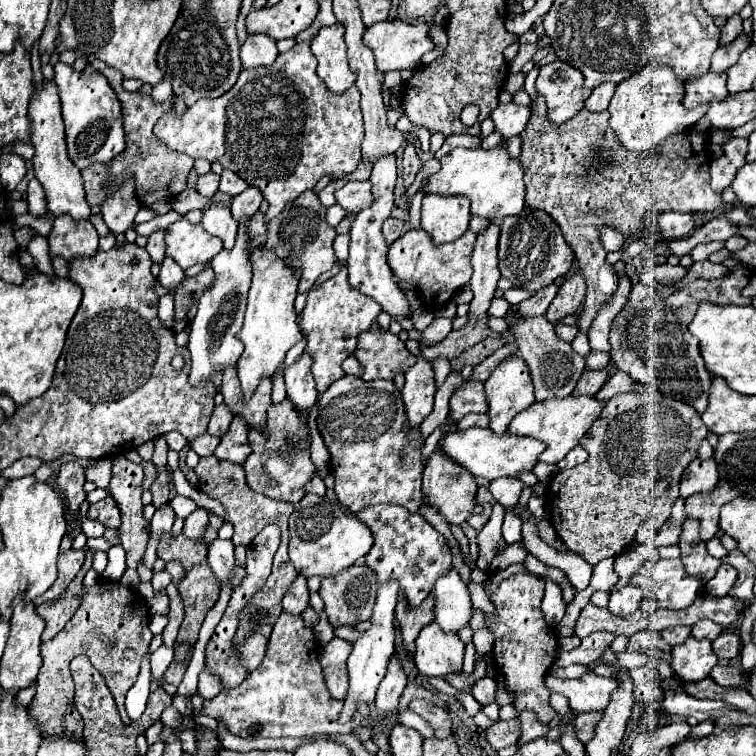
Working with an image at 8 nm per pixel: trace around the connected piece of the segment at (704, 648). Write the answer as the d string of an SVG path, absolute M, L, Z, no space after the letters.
M688 637L684 645L672 647L670 653L672 653L672 661L670 661L672 673L684 683L702 681L718 663L718 657L714 655L708 639Z

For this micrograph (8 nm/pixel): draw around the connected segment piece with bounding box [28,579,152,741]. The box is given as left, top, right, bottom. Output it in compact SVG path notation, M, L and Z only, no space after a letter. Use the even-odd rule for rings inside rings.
M100 579L96 585L84 587L80 611L74 613L74 617L54 639L42 643L44 665L36 681L36 695L28 705L28 713L40 727L42 739L68 735L76 741L82 741L82 717L72 703L74 683L68 669L76 655L88 655L88 659L92 659L92 665L104 675L106 685L118 703L122 722L129 725L131 719L124 711L124 697L138 679L140 663L148 651L150 639L152 633L148 629L148 605L140 593L108 579Z

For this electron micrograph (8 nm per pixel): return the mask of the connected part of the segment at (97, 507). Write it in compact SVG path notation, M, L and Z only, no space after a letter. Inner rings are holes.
M106 495L102 501L90 505L86 517L96 519L96 521L104 523L106 527L116 527L118 529L118 525L120 525L120 509L110 495Z

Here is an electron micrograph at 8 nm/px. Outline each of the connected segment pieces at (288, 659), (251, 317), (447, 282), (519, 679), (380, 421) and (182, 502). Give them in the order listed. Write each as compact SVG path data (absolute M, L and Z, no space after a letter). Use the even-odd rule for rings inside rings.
M282 613L272 629L268 641L268 655L264 665L252 671L244 683L228 693L220 693L214 699L204 699L202 715L222 719L234 735L260 735L260 737L312 737L316 733L352 733L366 721L358 713L354 723L338 725L338 713L342 701L330 699L322 667L318 663L318 643L312 637L312 629L304 627L300 617Z
M260 249L252 255L252 285L248 291L248 307L244 325L238 333L238 339L244 343L244 353L238 359L238 377L242 383L244 403L252 397L262 379L272 377L280 363L284 361L288 349L302 339L302 333L296 323L294 299L298 289L298 277L292 269L284 265L272 251Z
M406 231L400 239L396 239L390 245L388 251L388 265L396 277L396 281L410 283L420 297L426 301L422 305L430 307L430 311L444 307L446 301L452 299L458 289L470 283L472 275L472 247L474 247L476 235L472 231L466 231L456 243L444 243L444 245L434 245L432 239L428 237L426 231Z
M516 573L500 583L500 587L490 593L490 601L496 605L496 615L486 615L488 629L496 635L494 639L494 663L502 671L506 689L512 693L512 705L518 713L532 711L540 723L550 723L556 713L548 705L550 691L544 683L546 671L556 659L556 633L544 621L540 603L544 595L546 579L532 573Z
M344 375L342 379L334 381L320 397L318 397L318 431L324 439L324 445L330 453L330 465L336 477L334 491L342 505L350 507L352 513L358 513L362 507L390 503L402 505L408 511L416 513L416 509L424 503L424 495L420 493L422 487L422 471L424 463L420 457L420 431L406 431L406 413L402 405L400 393L394 391L392 381L364 381L354 375Z
M182 495L175 496L170 501L170 506L173 508L175 515L179 518L185 519L190 513L197 509L196 503Z

